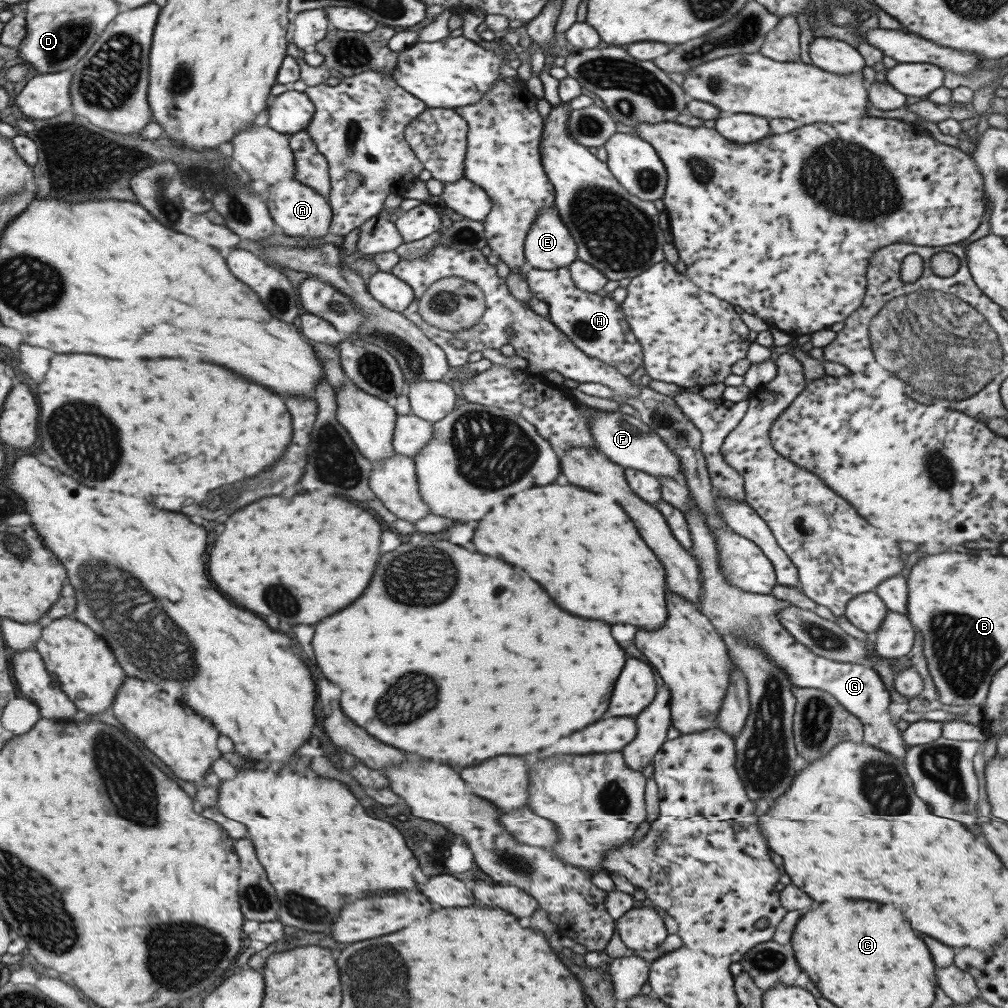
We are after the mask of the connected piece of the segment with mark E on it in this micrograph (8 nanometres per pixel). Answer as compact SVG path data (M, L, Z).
M553 204L537 212L527 231L523 252L526 268L538 270L569 267L577 258L576 244Z

